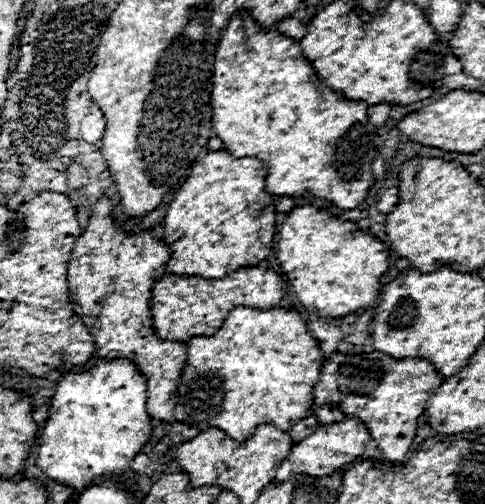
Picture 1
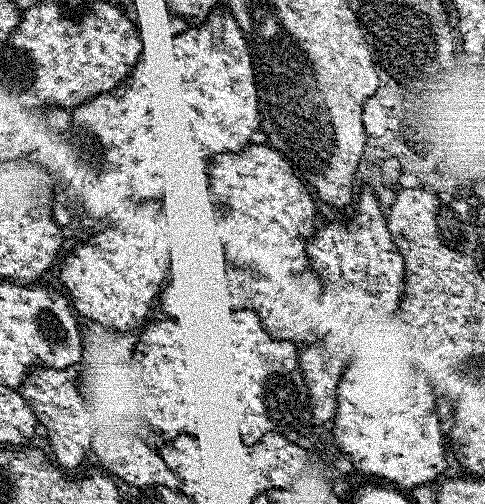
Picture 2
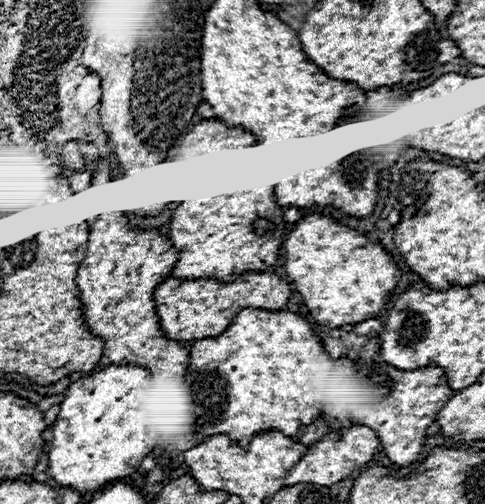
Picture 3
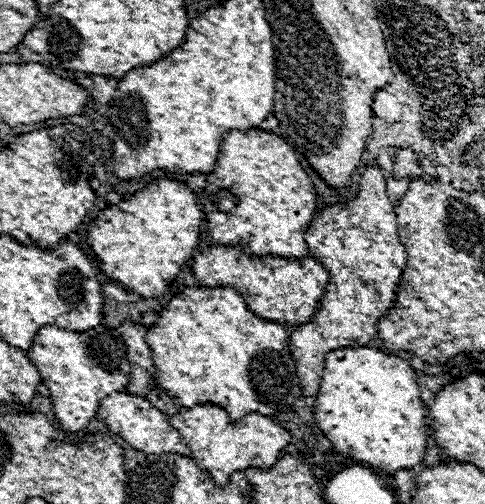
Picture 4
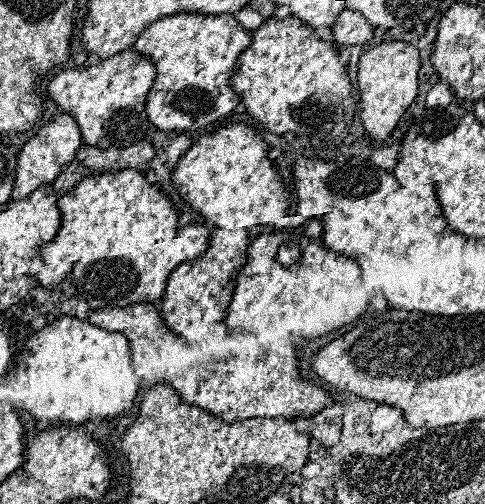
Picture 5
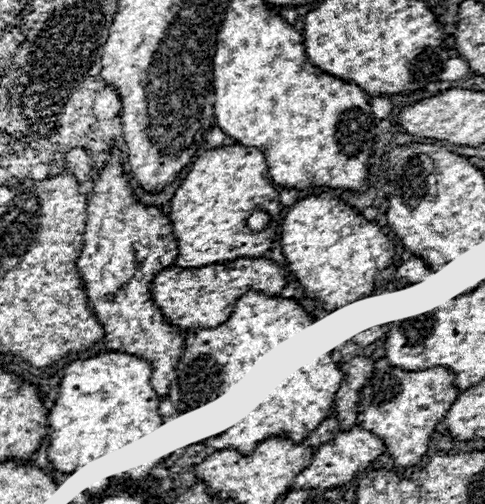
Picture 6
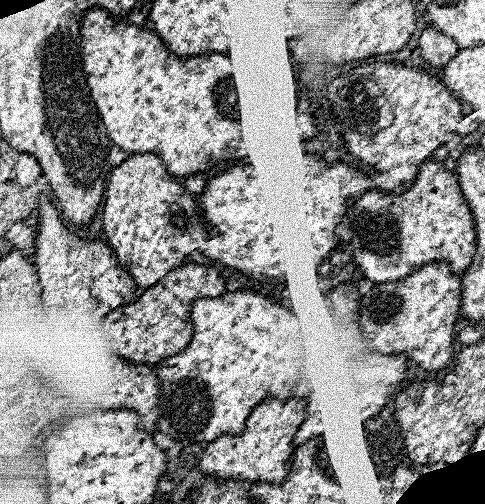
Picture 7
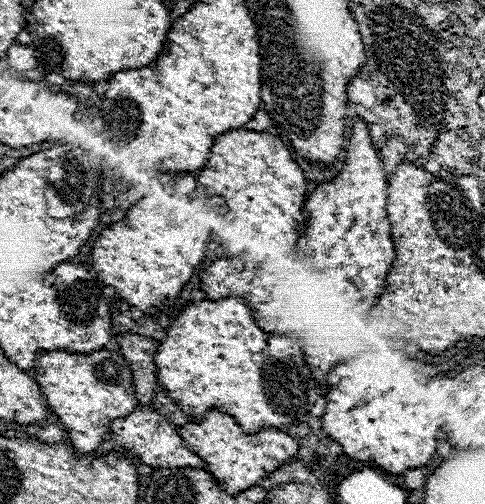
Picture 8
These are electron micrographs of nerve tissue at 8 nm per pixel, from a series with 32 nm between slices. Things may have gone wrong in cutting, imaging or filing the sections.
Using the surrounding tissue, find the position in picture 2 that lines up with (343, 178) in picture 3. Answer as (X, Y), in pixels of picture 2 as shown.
(99, 171)

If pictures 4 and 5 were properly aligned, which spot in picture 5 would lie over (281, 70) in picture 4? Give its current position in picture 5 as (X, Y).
(428, 320)

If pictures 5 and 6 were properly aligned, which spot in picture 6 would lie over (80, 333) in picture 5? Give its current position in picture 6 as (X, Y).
(143, 410)

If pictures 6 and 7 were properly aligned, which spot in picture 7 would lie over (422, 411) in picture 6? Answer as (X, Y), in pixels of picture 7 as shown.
(434, 313)

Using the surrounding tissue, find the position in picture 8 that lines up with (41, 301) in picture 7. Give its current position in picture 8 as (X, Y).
(391, 224)

